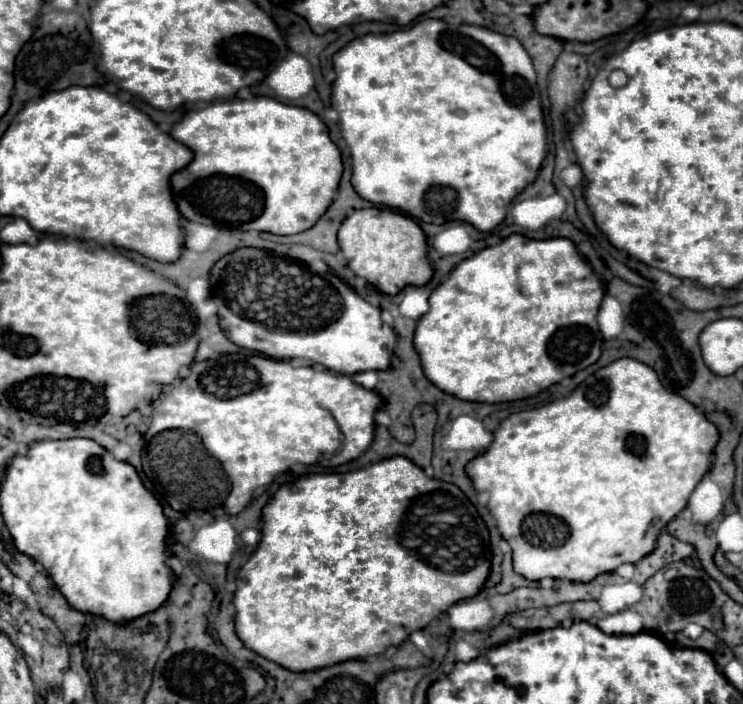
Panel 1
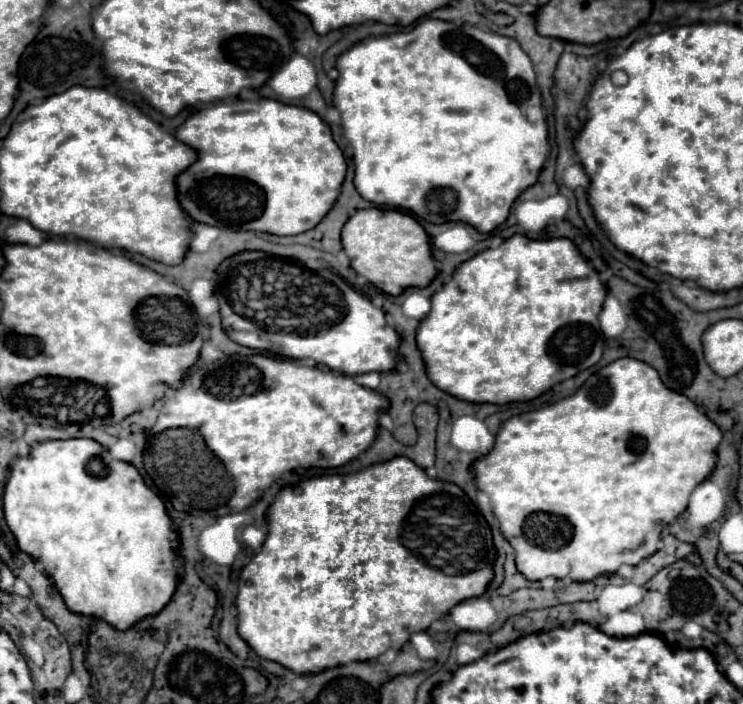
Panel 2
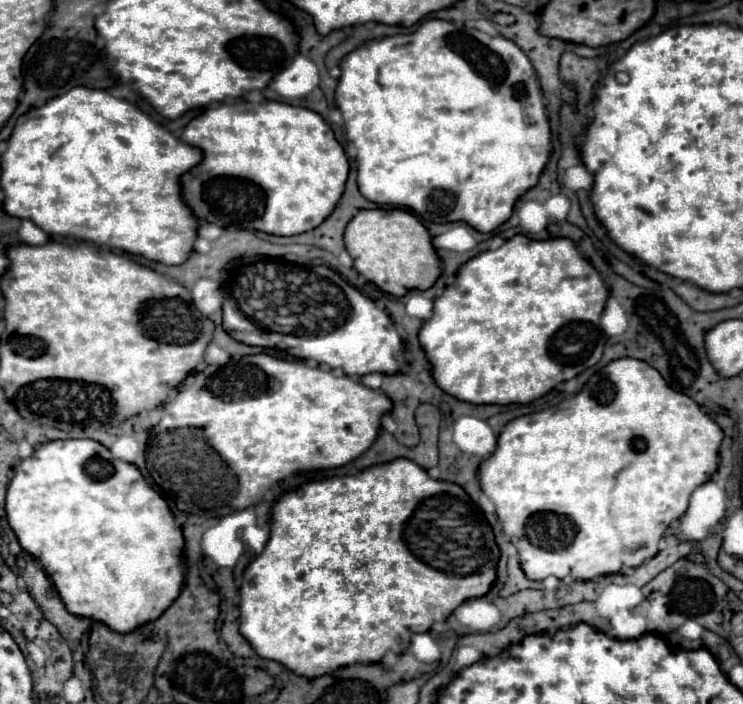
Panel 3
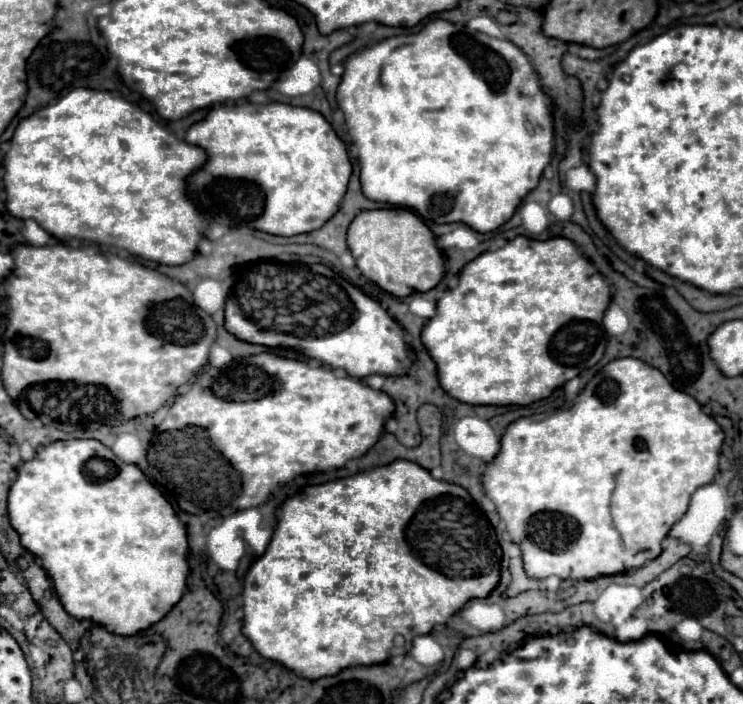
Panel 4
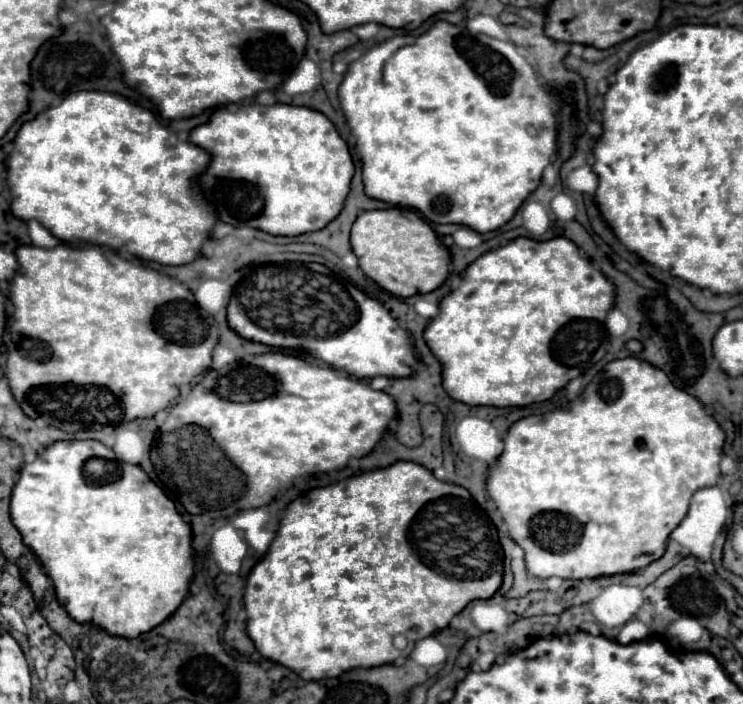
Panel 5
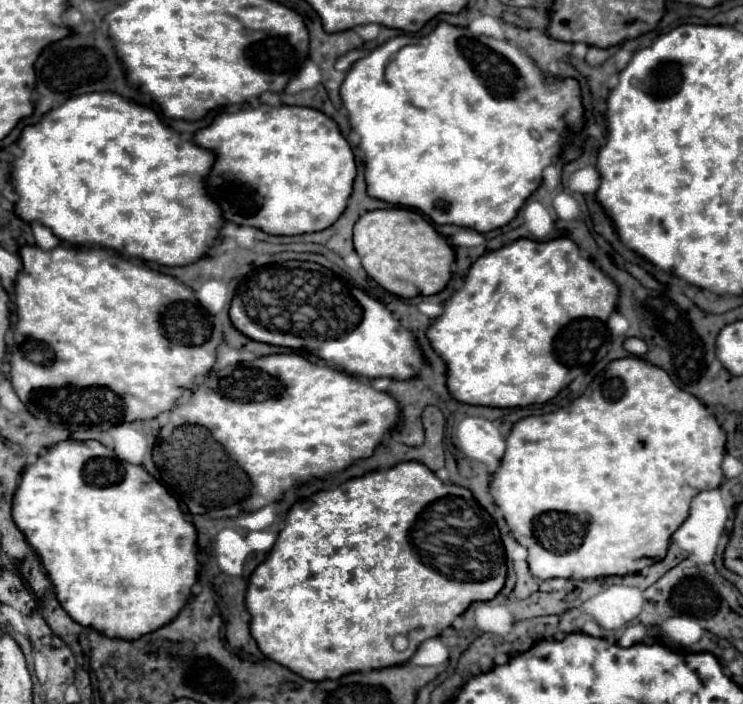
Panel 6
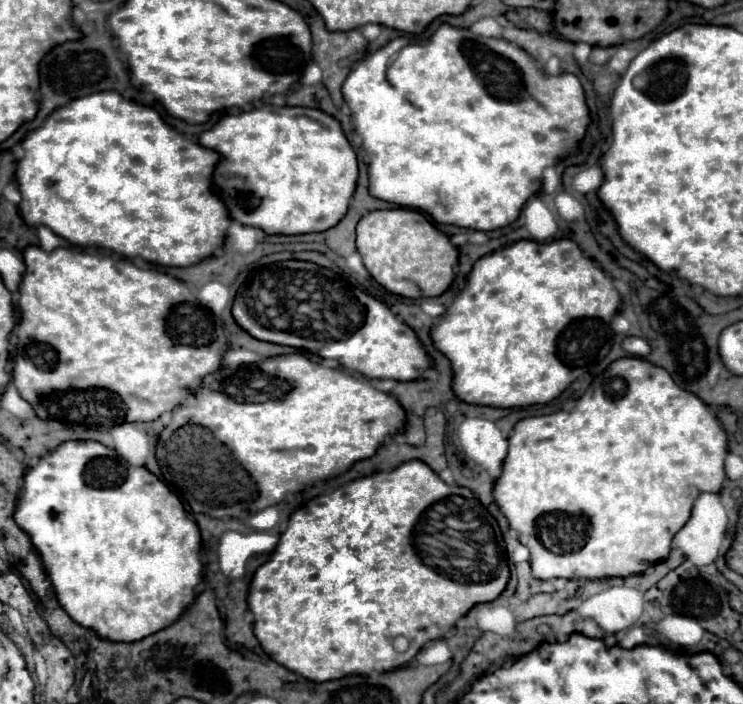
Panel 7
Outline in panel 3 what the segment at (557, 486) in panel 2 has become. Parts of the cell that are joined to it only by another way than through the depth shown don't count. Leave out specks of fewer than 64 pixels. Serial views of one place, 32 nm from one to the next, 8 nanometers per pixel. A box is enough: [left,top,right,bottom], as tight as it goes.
[478,358,724,580]

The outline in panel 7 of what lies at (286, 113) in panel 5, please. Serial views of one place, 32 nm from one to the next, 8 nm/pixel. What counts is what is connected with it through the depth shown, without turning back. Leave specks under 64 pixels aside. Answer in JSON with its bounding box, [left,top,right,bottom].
[198,104,358,234]

